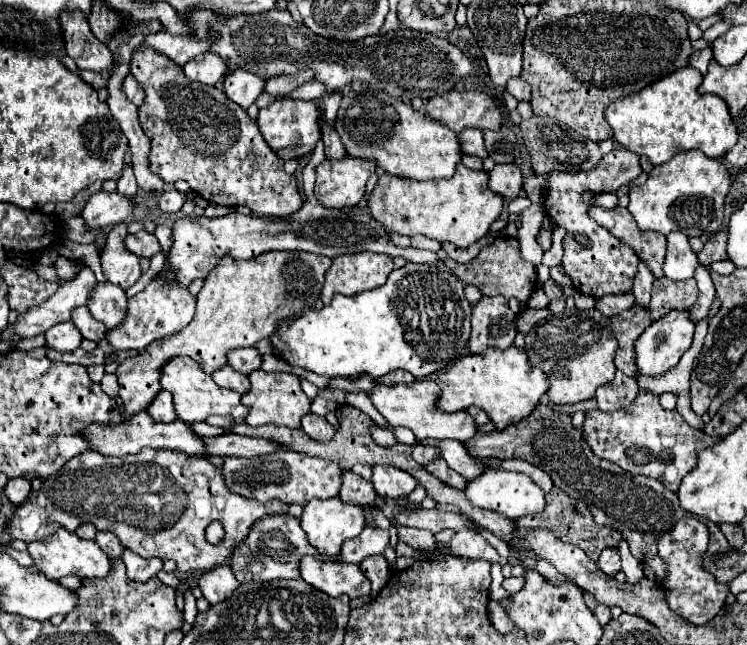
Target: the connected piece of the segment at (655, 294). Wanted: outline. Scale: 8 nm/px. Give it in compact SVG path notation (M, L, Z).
M656 278L652 284L652 300L650 300L650 316L658 320L666 316L670 310L688 310L698 298L696 280L674 282L668 278Z

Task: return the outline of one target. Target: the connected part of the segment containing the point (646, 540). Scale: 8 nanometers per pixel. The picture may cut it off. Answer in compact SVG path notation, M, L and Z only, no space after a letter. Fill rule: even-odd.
M542 402L528 418L492 434L476 434L464 446L472 458L522 458L542 468L552 478L554 486L588 504L596 524L618 528L632 556L640 562L652 560L658 554L658 538L686 516L686 510L678 506L678 496L664 488L662 482L646 476L632 476L620 470L620 466L596 458L588 442L584 442L582 428L572 426L570 414L558 412Z

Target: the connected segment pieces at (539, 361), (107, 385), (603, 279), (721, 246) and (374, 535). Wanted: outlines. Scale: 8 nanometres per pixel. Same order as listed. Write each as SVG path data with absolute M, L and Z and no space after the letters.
M566 310L564 314L550 314L550 318L544 318L544 322L538 322L528 334L526 334L526 352L528 360L532 366L540 368L548 378L550 378L550 390L548 398L554 404L574 404L582 402L594 396L596 388L612 382L616 366L614 366L614 356L616 356L616 338L610 328L610 318L600 314L598 310Z
M104 374L100 386L102 386L102 390L104 390L110 398L116 398L116 396L118 396L118 382L116 382L116 374Z
M614 148L610 154L602 156L602 160L588 172L560 172L546 176L548 194L544 200L544 210L556 226L566 230L562 266L570 274L574 288L586 296L600 298L606 294L624 294L632 290L636 264L640 262L636 252L588 216L588 204L582 200L582 196L586 192L616 192L622 184L630 184L642 174L638 160L640 156L632 154L630 150Z
M722 228L714 238L710 238L710 240L706 242L704 248L696 254L696 256L698 256L698 262L704 264L704 266L708 266L708 264L712 264L712 262L716 262L716 260L726 260L726 258L728 258L728 254L726 254L726 238L728 238L728 230Z
M364 528L360 536L344 542L340 550L340 560L348 564L360 564L366 556L382 554L386 546L388 546L388 530Z

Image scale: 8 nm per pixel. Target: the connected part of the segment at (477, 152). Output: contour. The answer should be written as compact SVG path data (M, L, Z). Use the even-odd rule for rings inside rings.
M466 128L458 134L458 140L460 140L460 148L462 152L466 154L474 154L478 158L486 158L486 148L484 148L484 140L482 140L482 130L476 130L476 128Z

